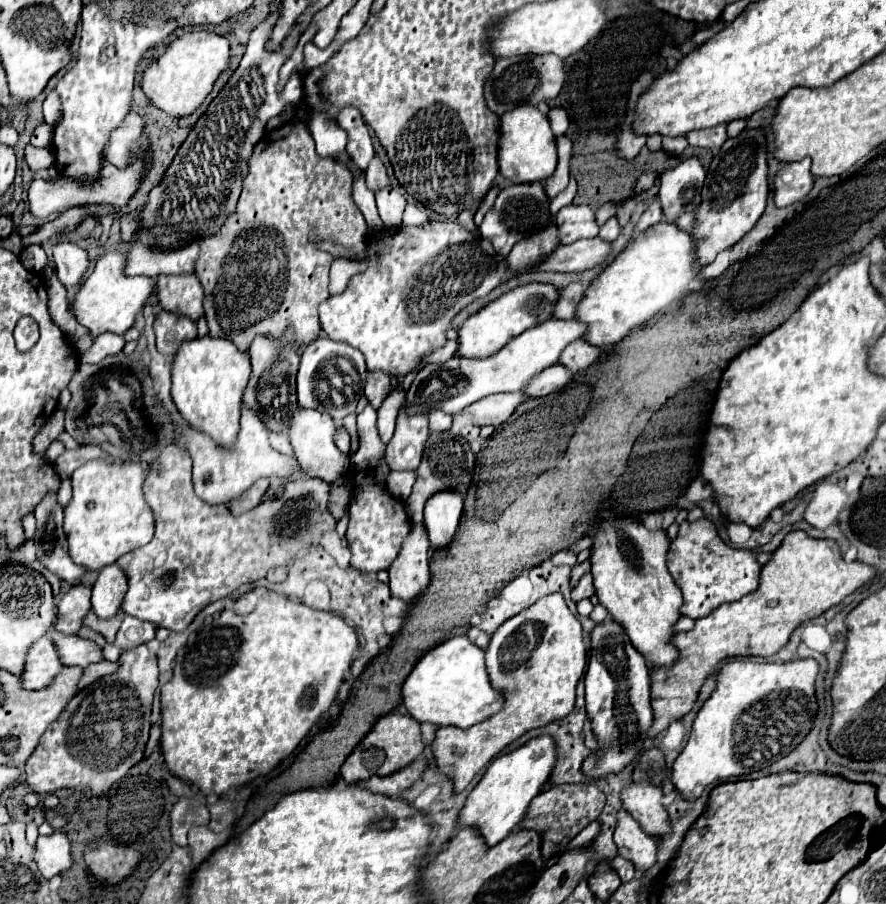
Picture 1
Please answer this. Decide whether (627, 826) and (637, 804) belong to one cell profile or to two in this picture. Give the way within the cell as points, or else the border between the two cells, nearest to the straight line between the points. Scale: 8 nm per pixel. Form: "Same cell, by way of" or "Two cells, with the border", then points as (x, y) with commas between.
Two cells, with the border (623, 807), (632, 815), (634, 820), (638, 821), (638, 824), (640, 824), (646, 834), (657, 839)

